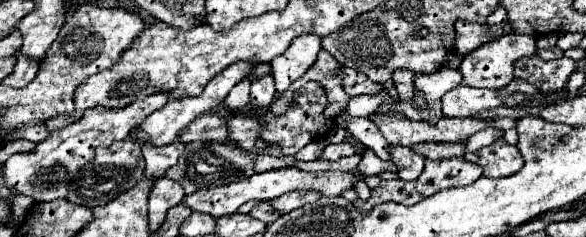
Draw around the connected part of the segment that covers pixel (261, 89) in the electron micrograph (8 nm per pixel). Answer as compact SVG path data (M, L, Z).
M270 74L252 84L250 102L254 108L268 108L272 100L274 100L274 78Z

